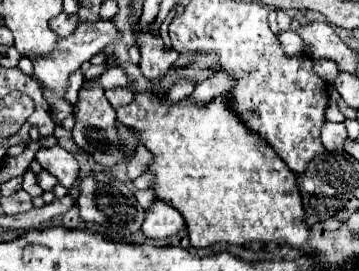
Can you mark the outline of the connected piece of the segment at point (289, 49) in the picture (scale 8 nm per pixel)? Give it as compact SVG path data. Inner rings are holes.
M294 30L280 32L280 34L276 34L276 38L278 38L278 42L280 42L280 46L282 46L286 56L294 56L294 54L298 54L304 48L304 44L300 46L300 36Z

